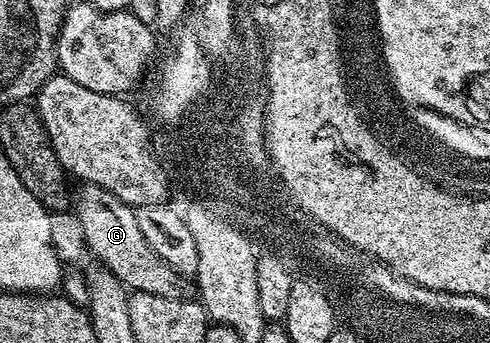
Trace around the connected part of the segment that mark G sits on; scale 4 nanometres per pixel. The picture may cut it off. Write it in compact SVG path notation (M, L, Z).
M102 185L80 186L82 189L75 197L75 221L81 224L81 233L89 244L89 249L98 257L100 264L111 271L119 279L126 290L147 295L163 295L163 299L194 300L198 296L198 286L190 278L185 277L175 267L171 267L143 239L143 231L139 231L139 213L136 208L120 201L110 189Z

